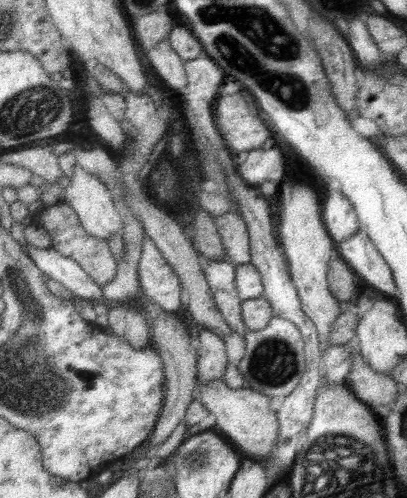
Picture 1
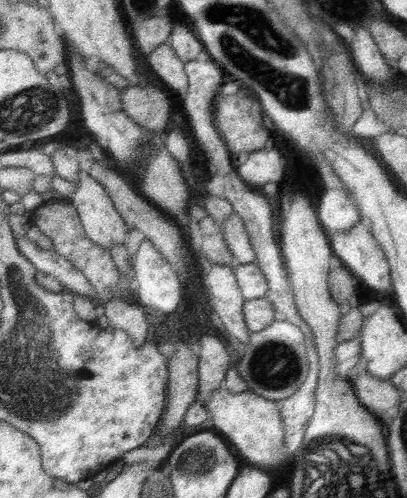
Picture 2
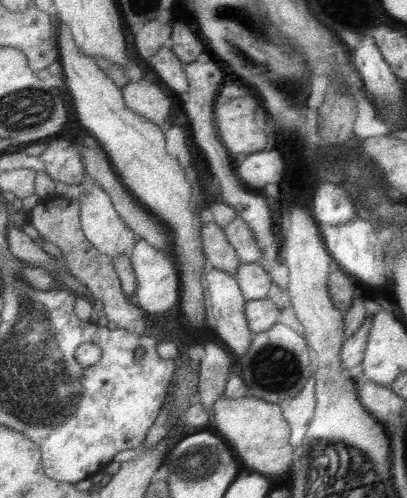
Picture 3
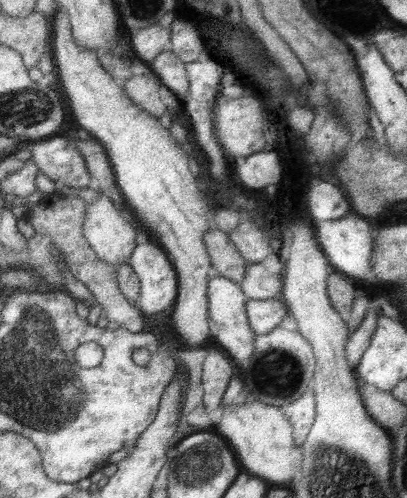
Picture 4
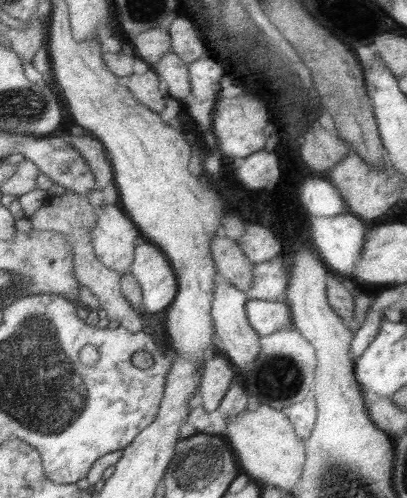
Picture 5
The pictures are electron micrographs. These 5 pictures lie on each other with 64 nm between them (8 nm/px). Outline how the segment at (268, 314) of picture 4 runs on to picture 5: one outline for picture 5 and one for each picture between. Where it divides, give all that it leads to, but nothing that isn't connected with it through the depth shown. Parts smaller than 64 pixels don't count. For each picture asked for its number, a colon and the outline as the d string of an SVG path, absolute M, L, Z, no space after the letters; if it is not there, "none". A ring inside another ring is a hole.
5: M247 300L245 312L249 326L259 336L271 336L279 330L291 328L291 308L287 302L269 302L269 300Z

